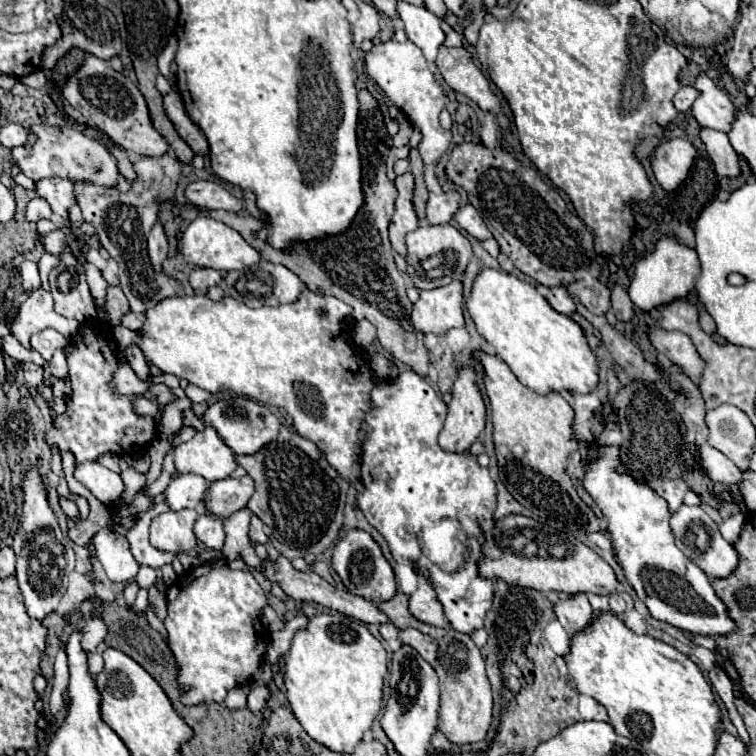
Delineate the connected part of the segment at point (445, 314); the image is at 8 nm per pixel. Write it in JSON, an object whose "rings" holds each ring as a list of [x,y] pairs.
{"rings":[[[453,281],[445,287],[433,289],[433,291],[421,291],[419,301],[413,305],[411,309],[411,325],[415,331],[421,333],[435,333],[435,335],[443,335],[449,329],[455,327],[463,327],[463,291],[461,291],[461,281]]]}

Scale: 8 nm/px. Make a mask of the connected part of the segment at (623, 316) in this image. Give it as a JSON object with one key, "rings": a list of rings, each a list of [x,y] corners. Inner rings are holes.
{"rings":[[[619,285],[611,289],[611,309],[619,321],[629,321],[633,315],[633,303],[627,295],[627,291]]]}

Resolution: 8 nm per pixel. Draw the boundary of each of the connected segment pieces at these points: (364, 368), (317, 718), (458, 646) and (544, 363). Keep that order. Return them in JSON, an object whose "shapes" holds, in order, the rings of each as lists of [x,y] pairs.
{"shapes":[[[[305,289],[295,303],[259,309],[251,309],[233,297],[221,301],[211,301],[205,295],[169,297],[143,313],[137,347],[143,351],[149,365],[209,393],[235,391],[237,395],[243,393],[265,405],[283,407],[295,419],[297,433],[319,445],[329,465],[333,465],[343,479],[357,481],[361,477],[359,429],[369,411],[369,391],[373,389],[375,375],[367,361],[349,345],[349,315],[351,307],[347,303],[335,297],[315,295],[309,289]]],[[[319,613],[309,619],[305,629],[299,629],[293,635],[291,649],[287,653],[285,697],[289,701],[293,715],[303,725],[311,739],[333,751],[349,753],[361,741],[363,733],[371,729],[373,719],[381,711],[385,673],[387,673],[387,653],[379,639],[375,639],[361,621],[349,619],[347,615],[341,613]]],[[[453,629],[437,643],[437,659],[433,669],[439,677],[441,707],[439,707],[439,731],[457,745],[483,741],[493,717],[493,693],[485,673],[485,661],[469,635],[461,635]]],[[[481,269],[473,281],[465,307],[477,333],[493,345],[511,373],[537,393],[589,393],[599,381],[599,361],[589,349],[583,329],[563,313],[553,311],[547,299],[527,281],[499,269]]]]}

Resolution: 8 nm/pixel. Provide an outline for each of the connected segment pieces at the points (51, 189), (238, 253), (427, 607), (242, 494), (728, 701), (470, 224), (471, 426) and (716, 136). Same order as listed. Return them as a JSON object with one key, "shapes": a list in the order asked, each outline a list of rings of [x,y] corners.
{"shapes":[[[[49,177],[49,179],[39,179],[35,181],[35,193],[37,197],[45,199],[53,213],[59,217],[67,217],[67,209],[69,205],[75,203],[73,199],[73,183],[69,179],[61,179],[61,177]]],[[[199,215],[183,233],[181,239],[181,255],[183,259],[193,265],[193,267],[203,267],[203,269],[215,269],[221,273],[229,273],[229,271],[241,271],[245,267],[251,267],[255,263],[259,263],[259,253],[249,247],[245,243],[245,239],[233,231],[231,227],[227,227],[225,223],[211,219],[207,215]]],[[[417,571],[419,577],[419,587],[417,591],[409,597],[409,611],[415,619],[435,625],[435,627],[443,627],[443,607],[433,591],[433,587],[429,585],[427,577]]],[[[247,475],[241,479],[221,479],[213,481],[205,493],[203,507],[207,515],[215,515],[221,519],[231,517],[235,511],[243,509],[253,495],[253,479]]],[[[713,667],[713,669],[711,669],[709,679],[711,679],[713,687],[715,687],[715,693],[721,697],[721,701],[723,701],[727,713],[729,713],[729,719],[733,721],[733,725],[739,729],[739,733],[741,733],[741,737],[743,737],[743,735],[745,735],[745,729],[743,729],[741,717],[739,717],[739,713],[737,713],[737,709],[735,709],[735,703],[733,703],[735,697],[733,697],[733,683],[731,683],[731,679],[729,679],[729,677],[725,675],[725,671],[719,669],[719,667]]],[[[465,205],[457,211],[457,223],[463,231],[467,231],[469,235],[473,235],[479,241],[491,239],[491,231],[485,227],[483,219],[479,217],[479,213],[475,211],[473,205]]],[[[463,369],[453,385],[453,399],[449,403],[443,431],[439,433],[439,445],[449,453],[467,451],[481,429],[485,427],[485,405],[475,385],[475,371]]],[[[701,127],[699,137],[705,143],[705,149],[707,149],[707,153],[715,165],[717,175],[737,177],[739,175],[739,157],[727,139],[727,133]]]]}

